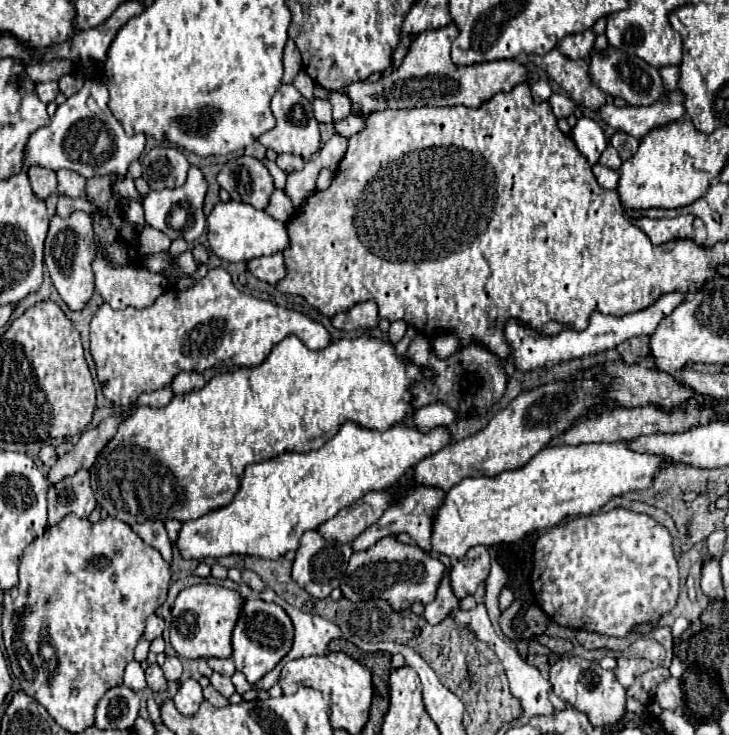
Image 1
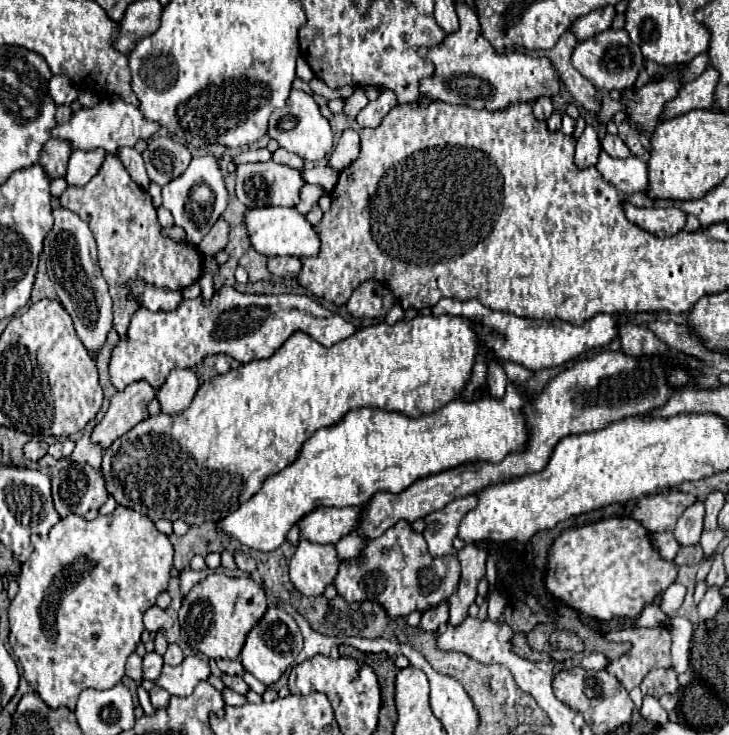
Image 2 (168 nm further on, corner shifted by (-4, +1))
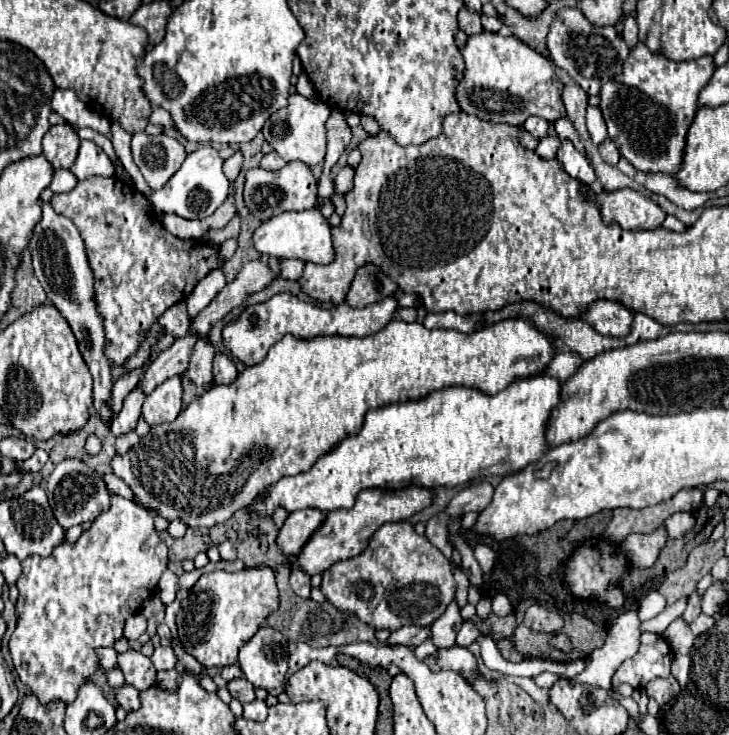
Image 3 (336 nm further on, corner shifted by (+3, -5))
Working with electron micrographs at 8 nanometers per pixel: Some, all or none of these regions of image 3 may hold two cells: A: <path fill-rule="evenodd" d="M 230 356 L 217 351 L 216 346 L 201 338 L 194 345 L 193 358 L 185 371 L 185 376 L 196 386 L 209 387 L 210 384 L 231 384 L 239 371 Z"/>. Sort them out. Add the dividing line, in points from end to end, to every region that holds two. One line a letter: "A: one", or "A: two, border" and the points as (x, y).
A: two, border (217, 351), (212, 364), (212, 382)

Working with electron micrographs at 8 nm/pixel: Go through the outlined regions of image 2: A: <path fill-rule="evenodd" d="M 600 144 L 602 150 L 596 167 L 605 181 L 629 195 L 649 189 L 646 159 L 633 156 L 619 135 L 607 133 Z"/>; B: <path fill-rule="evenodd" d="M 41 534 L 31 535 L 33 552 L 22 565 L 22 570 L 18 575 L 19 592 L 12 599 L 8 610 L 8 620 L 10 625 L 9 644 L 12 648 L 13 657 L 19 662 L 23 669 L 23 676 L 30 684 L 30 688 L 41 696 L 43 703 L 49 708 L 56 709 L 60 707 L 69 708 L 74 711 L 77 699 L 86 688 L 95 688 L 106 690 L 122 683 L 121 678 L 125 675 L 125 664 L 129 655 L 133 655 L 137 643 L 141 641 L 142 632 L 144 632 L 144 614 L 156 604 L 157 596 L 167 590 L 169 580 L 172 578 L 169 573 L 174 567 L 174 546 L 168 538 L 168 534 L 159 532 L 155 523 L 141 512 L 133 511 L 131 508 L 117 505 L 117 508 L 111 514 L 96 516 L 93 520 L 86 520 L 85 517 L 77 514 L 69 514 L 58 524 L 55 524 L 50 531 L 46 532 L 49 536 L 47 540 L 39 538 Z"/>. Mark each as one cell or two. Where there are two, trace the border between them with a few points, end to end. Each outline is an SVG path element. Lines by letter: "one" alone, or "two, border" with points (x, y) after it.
A: two, border (602, 150), (604, 149), (613, 157), (623, 158), (631, 155)
B: one

